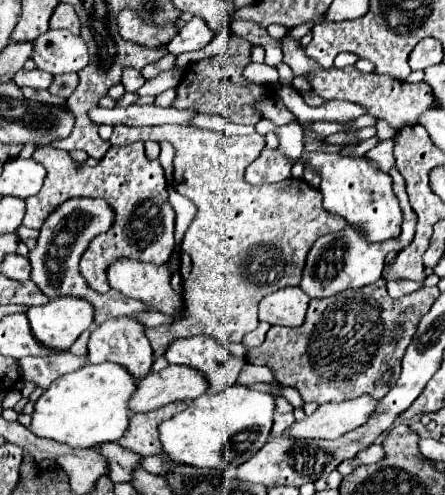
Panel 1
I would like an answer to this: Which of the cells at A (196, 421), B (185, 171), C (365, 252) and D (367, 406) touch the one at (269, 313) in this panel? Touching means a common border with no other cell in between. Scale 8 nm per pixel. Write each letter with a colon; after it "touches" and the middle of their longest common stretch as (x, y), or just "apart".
A: apart
B: touches (269, 293)
C: touches (304, 292)
D: apart

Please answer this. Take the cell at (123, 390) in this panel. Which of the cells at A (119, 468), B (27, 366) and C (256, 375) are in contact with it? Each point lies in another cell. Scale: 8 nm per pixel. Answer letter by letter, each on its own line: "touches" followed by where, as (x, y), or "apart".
A: touches (106, 442)
B: touches (66, 374)
C: apart

